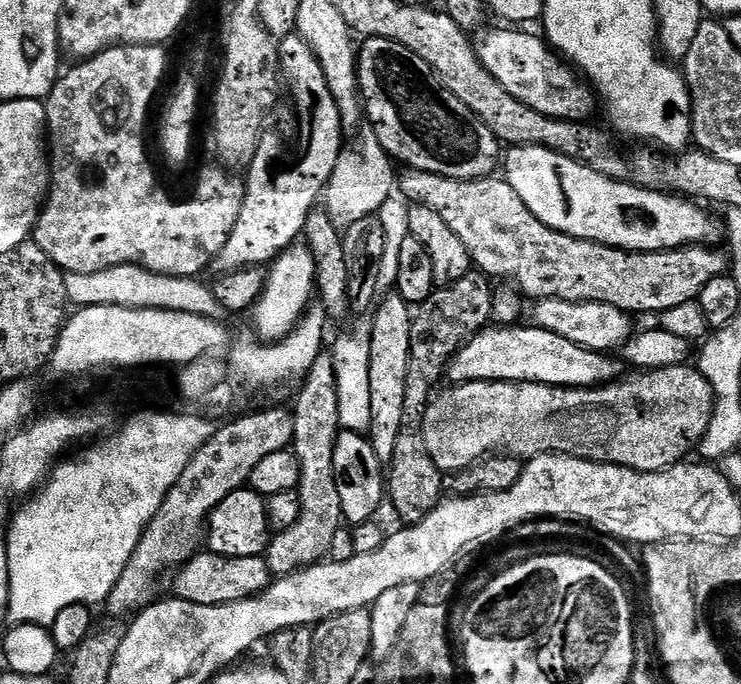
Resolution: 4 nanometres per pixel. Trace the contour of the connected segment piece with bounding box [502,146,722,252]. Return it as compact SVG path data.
M512 146L507 149L503 171L510 186L518 193L518 198L526 202L529 210L546 226L574 238L593 240L611 248L623 248L626 252L661 252L667 248L687 248L689 246L716 246L722 240L722 224L711 220L703 212L699 203L676 194L669 194L624 180L612 180L590 170L554 150L545 148L525 148Z

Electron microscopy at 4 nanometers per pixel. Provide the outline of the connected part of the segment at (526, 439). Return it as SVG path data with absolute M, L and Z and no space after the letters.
M675 364L669 368L654 368L651 370L636 370L625 375L613 384L601 384L598 388L555 388L549 384L514 384L510 380L479 380L469 384L448 386L444 393L437 395L424 411L424 429L422 438L426 438L426 451L434 458L434 466L442 474L461 472L493 454L507 454L512 458L531 458L533 456L580 456L584 460L593 460L599 464L617 464L639 472L661 472L685 459L688 451L695 449L710 426L711 416L715 414L715 392L710 382L700 372L699 367L688 364Z

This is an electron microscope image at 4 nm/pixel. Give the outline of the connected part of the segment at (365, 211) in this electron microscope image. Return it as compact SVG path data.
M361 127L358 135L360 137L357 138L356 145L353 148L352 145L347 147L340 153L338 162L334 162L334 174L330 174L330 182L324 187L322 197L323 207L328 215L341 221L344 219L345 225L354 223L361 216L377 215L382 202L393 195L394 185L398 180L397 169L392 169L394 161L382 142L378 142L378 134L374 134L372 127Z

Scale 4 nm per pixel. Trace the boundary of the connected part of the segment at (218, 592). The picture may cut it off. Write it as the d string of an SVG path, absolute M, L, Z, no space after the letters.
M201 550L179 573L175 599L202 606L218 606L230 602L242 602L251 596L265 592L272 584L274 575L264 556L254 558L226 558L207 550Z

